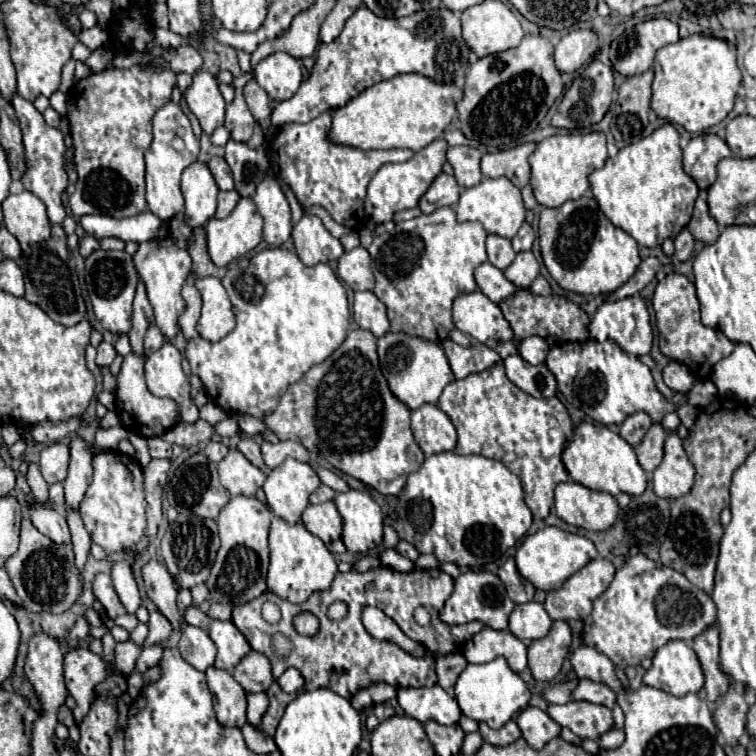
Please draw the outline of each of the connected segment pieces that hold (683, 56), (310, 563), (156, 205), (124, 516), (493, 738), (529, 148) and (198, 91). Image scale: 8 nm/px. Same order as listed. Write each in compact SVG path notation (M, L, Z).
M692 34L692 36L680 38L674 44L660 48L656 52L656 60L654 60L652 70L654 70L652 110L664 120L684 126L688 132L704 132L710 126L722 122L728 116L728 112L732 110L734 100L736 100L736 92L742 82L742 72L736 64L736 50L732 50L732 46L726 40L706 36L706 34Z
M274 516L270 524L270 568L268 568L268 590L294 602L302 604L316 590L328 590L336 576L336 560L318 536L312 536L304 522L288 524L284 518Z
M168 102L154 116L154 140L146 150L146 200L150 212L156 212L164 222L184 210L184 198L180 192L182 170L198 160L200 142L192 132L190 120L180 110L178 104Z
M96 452L94 476L80 504L80 514L92 542L102 546L106 552L120 552L122 548L138 542L146 528L146 498L144 498L144 478L138 460L122 452Z
M510 720L508 724L504 724L498 730L492 730L492 728L488 728L488 724L480 722L480 734L482 734L484 742L494 744L494 746L508 746L508 744L512 744L514 740L518 740L522 736L520 728L514 720Z
M534 142L490 154L486 152L482 156L482 174L486 178L500 178L506 176L516 184L518 188L524 188L530 182L530 164L528 156L536 150Z
M204 70L196 72L192 86L184 96L206 134L212 134L218 126L224 124L226 102L220 94L220 82L214 74Z

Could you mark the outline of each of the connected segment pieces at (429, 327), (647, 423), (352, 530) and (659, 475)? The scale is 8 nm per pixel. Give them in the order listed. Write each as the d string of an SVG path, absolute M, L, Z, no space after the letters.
M438 208L432 214L400 220L392 230L378 234L368 252L376 278L374 294L388 308L390 330L444 342L454 328L454 298L476 290L474 268L488 260L484 240L484 226L480 222L458 222L454 208Z
M636 412L636 414L628 416L628 418L620 424L620 436L622 436L628 444L636 446L636 444L642 440L642 436L646 434L646 430L648 430L650 426L652 426L652 418L650 418L646 412Z
M358 490L334 496L334 504L344 520L342 540L354 554L366 554L382 542L382 510L368 494Z
M670 432L664 442L664 460L652 474L654 494L674 500L686 494L694 484L694 468L684 452L682 440Z

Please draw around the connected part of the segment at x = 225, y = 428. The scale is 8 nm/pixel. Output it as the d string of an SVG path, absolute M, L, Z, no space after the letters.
M226 418L214 426L218 436L238 436L238 422L234 418Z

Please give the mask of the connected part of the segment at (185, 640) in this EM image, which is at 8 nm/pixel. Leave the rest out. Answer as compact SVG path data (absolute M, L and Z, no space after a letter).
M186 626L178 642L178 650L184 656L184 660L200 672L210 668L216 658L216 646L212 644L210 636L196 626Z

